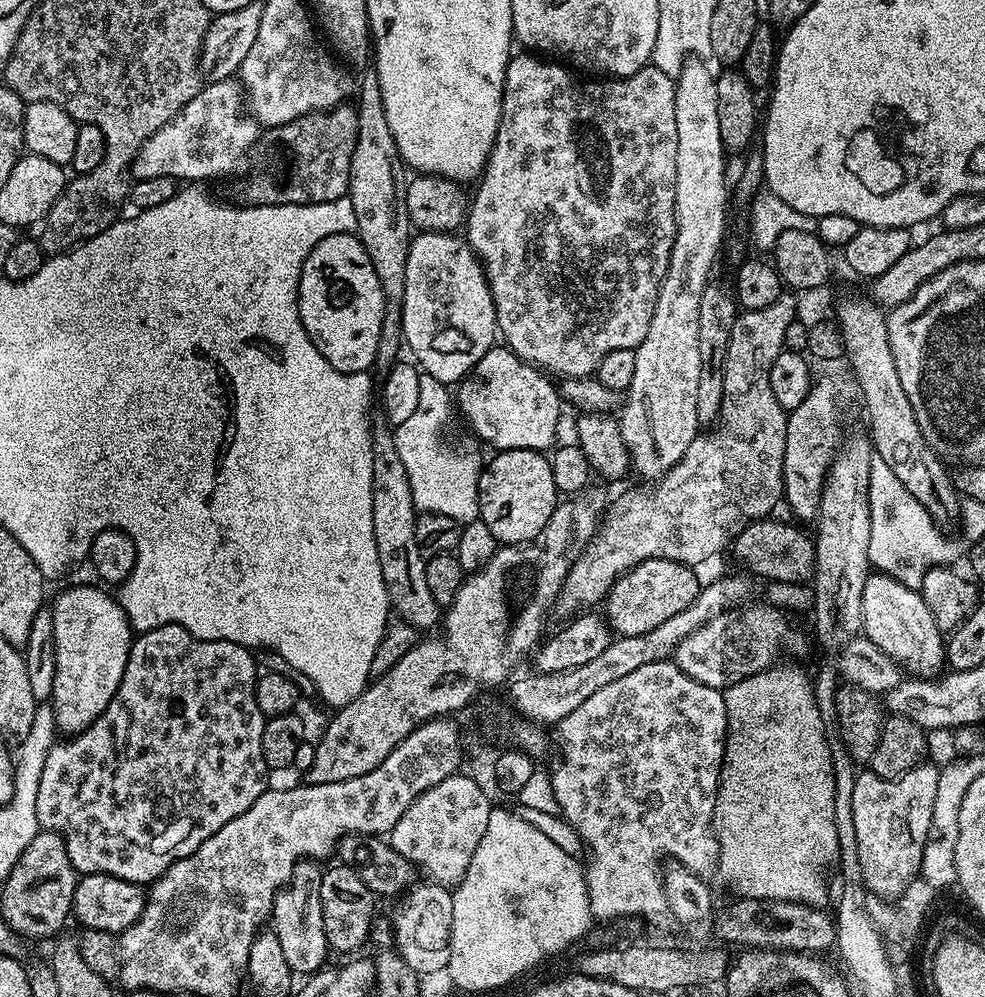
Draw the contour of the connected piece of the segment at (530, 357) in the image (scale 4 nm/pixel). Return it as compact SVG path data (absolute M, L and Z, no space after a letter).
M536 54L524 55L528 56L513 55L508 62L508 69L504 75L504 97L498 130L492 152L488 156L488 163L485 164L484 171L475 185L476 197L471 197L470 207L467 209L466 239L486 269L488 285L496 307L496 326L503 343L523 360L549 373L557 372L560 378L592 376L602 358L610 354L610 350L637 348L646 338L646 330L650 330L650 318L654 318L654 302L658 302L658 290L662 286L662 278L670 262L670 250L674 246L676 233L674 222L674 186L678 174L678 122L674 122L676 85L673 77L662 74L662 70L651 66L619 78L579 80L576 77L579 75L569 70L563 63L553 62Z

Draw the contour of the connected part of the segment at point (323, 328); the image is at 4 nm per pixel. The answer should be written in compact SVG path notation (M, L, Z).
M343 232L322 238L306 258L300 275L300 321L318 346L322 358L343 372L368 372L376 363L378 340L384 321L384 295L378 274L370 262L370 254L362 246L359 235Z

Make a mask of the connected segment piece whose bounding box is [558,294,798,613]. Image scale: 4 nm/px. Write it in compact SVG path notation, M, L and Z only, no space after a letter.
M782 294L774 302L770 302L770 306L762 306L762 310L754 310L753 312L741 311L737 315L732 333L730 334L730 346L726 350L726 358L724 359L724 385L722 386L722 406L720 412L716 415L714 423L707 430L701 431L694 438L694 442L690 442L690 446L686 448L686 454L669 472L665 472L659 480L651 485L652 489L636 488L633 492L624 492L616 501L611 501L610 507L607 509L606 515L600 525L600 529L596 531L596 537L585 546L584 552L572 564L570 574L564 583L564 590L558 597L559 607L564 607L566 611L575 613L577 611L576 603L580 604L596 604L599 605L604 597L608 595L608 591L614 586L614 582L624 572L629 572L634 566L638 566L647 560L673 560L679 564L689 566L697 566L696 564L704 564L711 556L716 556L720 551L727 549L732 541L736 539L736 535L748 524L753 524L756 520L762 520L773 515L772 512L776 508L776 503L784 500L784 455L786 454L786 426L788 425L788 413L784 411L782 406L778 406L778 398L774 398L774 390L770 390L770 366L774 366L774 358L778 358L780 352L785 351L784 339L786 338L786 326L790 326L790 322L794 322L798 318L796 312L796 300L792 294Z

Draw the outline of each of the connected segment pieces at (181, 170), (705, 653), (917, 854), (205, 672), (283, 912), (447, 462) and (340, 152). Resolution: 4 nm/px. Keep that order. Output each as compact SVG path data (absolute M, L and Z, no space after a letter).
M232 78L213 80L205 83L169 124L143 144L132 160L130 172L136 180L170 176L177 182L204 182L200 180L228 176L243 166L260 131L260 121L246 111L241 85Z
M749 603L747 606L731 609L714 618L710 618L694 634L687 636L679 644L674 653L674 663L681 668L694 682L702 682L702 686L726 689L734 686L734 682L742 682L742 678L750 678L759 672L773 667L781 659L780 652L796 652L800 648L800 640L794 629L788 625L788 620L781 609L767 603Z
M921 762L915 768L901 771L897 780L875 776L872 771L864 770L854 782L854 838L858 846L862 883L869 893L882 900L896 901L910 882L919 877L940 773L937 765L928 763Z
M167 624L149 632L141 632L133 639L132 649L122 674L122 682L114 698L110 698L110 706L106 706L104 713L83 732L77 732L71 738L64 738L53 744L50 754L46 754L46 766L42 766L42 783L38 786L38 822L43 831L59 832L64 839L66 854L77 873L101 872L107 876L134 878L141 886L151 885L170 865L179 861L178 854L158 856L164 850L164 844L156 834L162 834L160 828L170 820L174 820L174 814L180 814L182 796L196 796L196 788L204 790L206 786L224 786L226 822L238 818L238 814L250 810L250 806L258 802L258 798L266 790L264 775L269 775L270 769L262 758L262 730L266 718L262 710L258 710L256 697L258 669L256 669L256 660L252 656L255 655L241 644L225 640L203 640L177 624Z
M301 860L272 904L270 928L276 933L286 962L290 962L293 972L317 972L325 967L324 959L330 955L326 930L323 928L322 899L319 898L321 875L319 863Z
M421 375L418 382L418 406L406 422L395 425L398 455L406 466L406 478L410 478L410 494L414 494L414 506L420 512L446 514L461 526L480 519L478 482L482 471L482 460L472 452L448 444L444 431L448 419L454 416L454 396L449 385L438 382L438 378Z
M345 102L330 108L326 112L317 112L311 116L299 116L285 124L275 125L274 132L280 139L280 153L276 160L268 164L268 168L260 168L252 172L248 180L244 180L236 188L235 199L241 205L258 204L317 204L318 202L334 202L334 198L348 195L350 182L350 162L354 158L354 146L358 142L358 114L351 103Z

